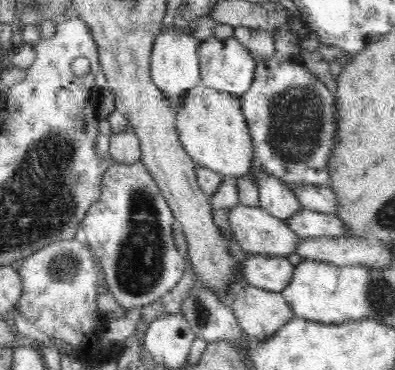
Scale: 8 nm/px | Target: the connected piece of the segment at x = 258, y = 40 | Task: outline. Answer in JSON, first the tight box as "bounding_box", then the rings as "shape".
{"bounding_box":[232,26,275,62],"shape":[[[244,26],[235,27],[232,32],[232,37],[247,47],[257,62],[263,62],[275,55],[275,38],[272,33]]]}

